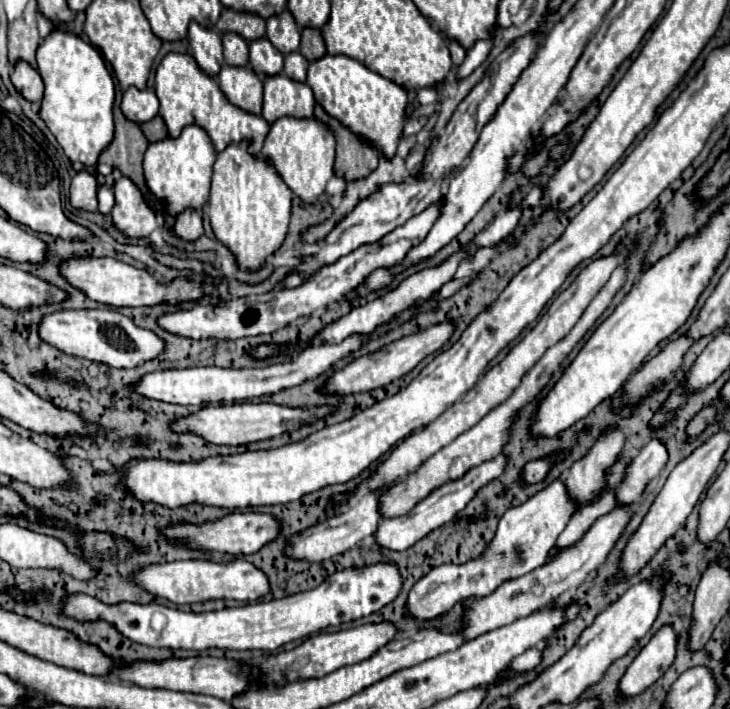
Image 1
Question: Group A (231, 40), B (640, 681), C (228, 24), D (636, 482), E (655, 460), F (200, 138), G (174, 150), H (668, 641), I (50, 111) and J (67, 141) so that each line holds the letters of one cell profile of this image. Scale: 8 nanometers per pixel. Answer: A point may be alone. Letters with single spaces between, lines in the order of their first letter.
A
B H
C
D E
F G
I J

